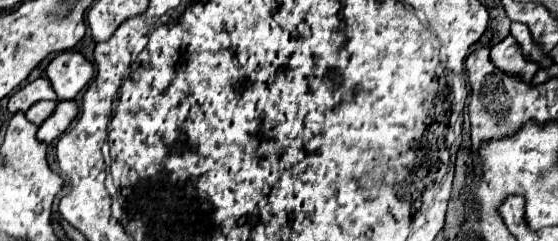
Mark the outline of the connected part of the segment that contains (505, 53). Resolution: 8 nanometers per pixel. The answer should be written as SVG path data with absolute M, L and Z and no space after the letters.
M507 36L503 42L493 46L489 58L501 72L505 72L507 76L515 76L523 82L529 82L537 72L537 64L523 60L523 54L519 52L519 44L515 44L511 36Z

